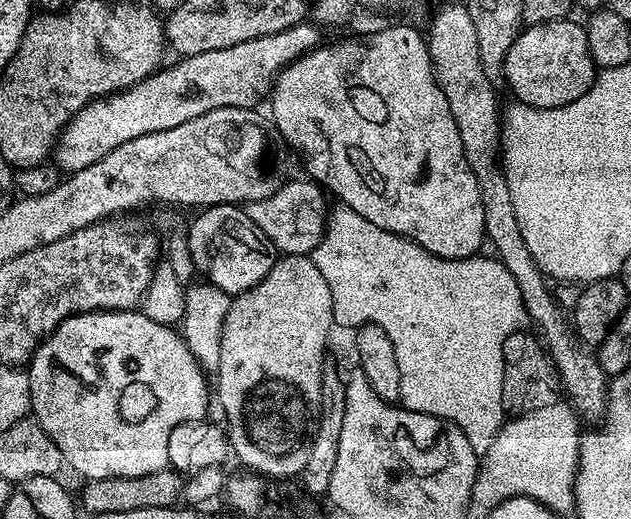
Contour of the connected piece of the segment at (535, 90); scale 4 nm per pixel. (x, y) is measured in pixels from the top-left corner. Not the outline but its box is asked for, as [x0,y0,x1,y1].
[503,19,595,109]

